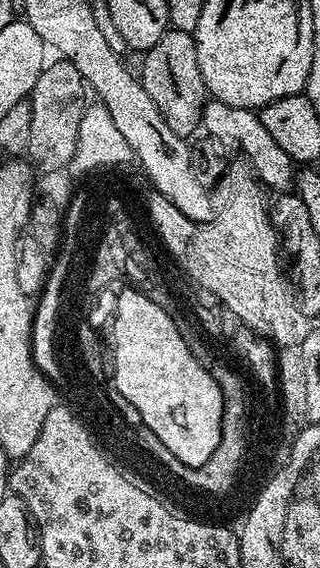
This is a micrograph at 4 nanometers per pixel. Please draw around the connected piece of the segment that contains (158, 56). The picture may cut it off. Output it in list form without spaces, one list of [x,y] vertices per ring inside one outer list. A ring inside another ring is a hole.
[[[168,27],[166,32],[157,38],[151,48],[146,49],[143,60],[141,79],[145,94],[157,102],[161,118],[169,122],[169,130],[184,138],[191,138],[200,131],[203,122],[203,108],[209,102],[209,93],[201,78],[201,66],[197,66],[197,46],[194,35]]]

